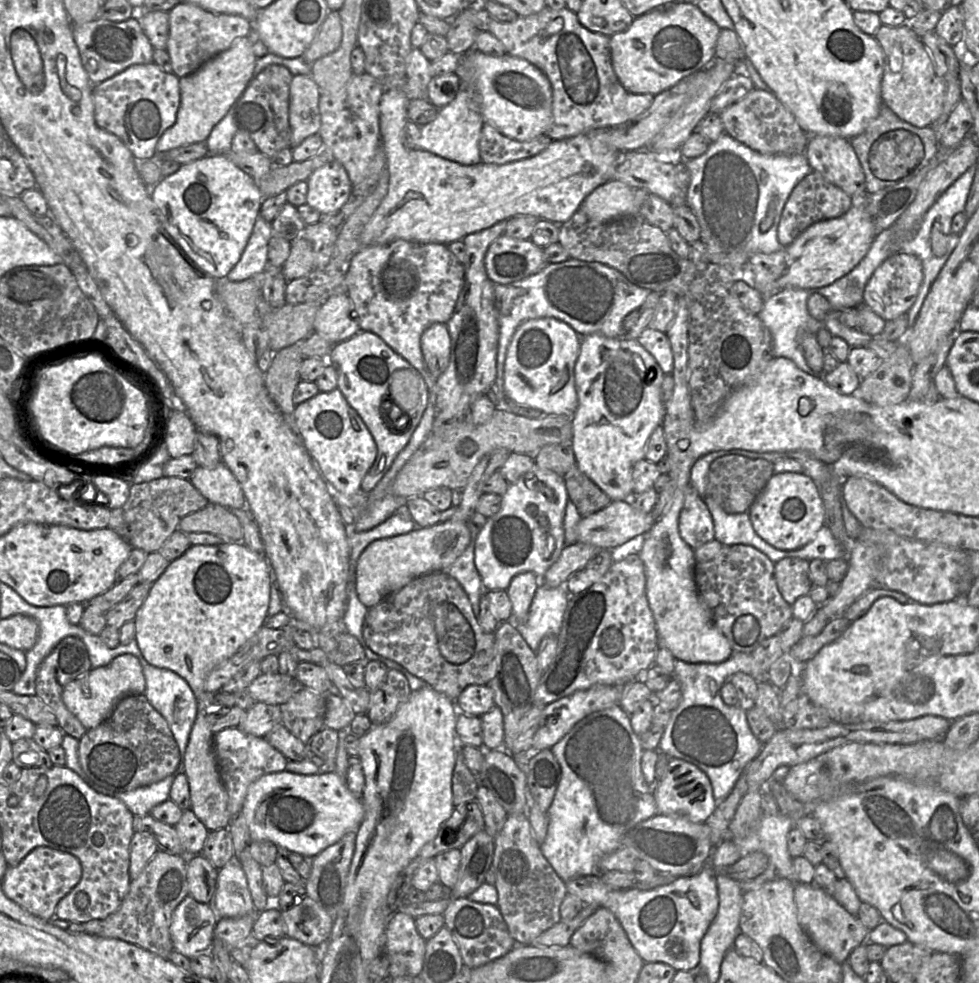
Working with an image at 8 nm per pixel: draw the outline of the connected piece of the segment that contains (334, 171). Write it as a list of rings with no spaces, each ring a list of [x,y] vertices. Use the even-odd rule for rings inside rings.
[[[337,160],[315,170],[307,185],[306,204],[322,215],[339,212],[353,190],[347,171]]]

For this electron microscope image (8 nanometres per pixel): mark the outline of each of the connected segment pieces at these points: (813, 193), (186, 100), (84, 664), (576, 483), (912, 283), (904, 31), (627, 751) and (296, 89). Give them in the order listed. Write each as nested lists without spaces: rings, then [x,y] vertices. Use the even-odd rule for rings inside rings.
[[[812,170],[795,186],[784,206],[778,225],[779,242],[784,247],[789,246],[812,224],[845,214],[854,205],[855,200],[857,199],[825,180],[819,172]]]
[[[248,37],[236,39],[229,49],[205,62],[195,72],[179,78],[180,107],[175,123],[156,145],[157,153],[193,143],[205,143],[213,128],[224,118],[254,77],[257,62]]]
[[[66,636],[61,639],[38,667],[35,678],[36,695],[50,708],[57,718],[58,727],[76,739],[80,739],[87,731],[75,715],[65,706],[62,700],[64,686],[85,675],[91,667],[88,650],[84,642],[77,636]]]
[[[577,465],[567,471],[563,478],[569,500],[582,517],[596,513],[611,504],[612,499],[580,471]]]
[[[898,252],[888,257],[868,280],[863,301],[873,312],[885,321],[893,320],[907,314],[915,303],[923,282],[923,266],[915,255]]]
[[[908,22],[889,27],[881,25],[873,36],[880,45],[884,65],[881,100],[901,120],[917,127],[931,126],[942,113],[945,81],[935,72],[930,52]]]
[[[617,704],[612,707],[593,712],[583,718],[575,724],[573,728],[561,740],[559,740],[559,742],[553,745],[550,750],[561,767],[561,779],[555,792],[553,802],[548,810],[548,830],[544,842],[541,844],[541,851],[546,860],[564,882],[582,876],[599,875],[600,860],[603,856],[621,847],[621,839],[623,835],[639,822],[647,820],[658,814],[653,794],[653,787],[646,783],[641,770],[641,758],[643,753],[641,739],[632,729],[630,715],[626,713],[626,711],[619,704]]]
[[[294,75],[290,83],[289,123],[291,129],[290,148],[319,133],[320,89],[311,75]]]

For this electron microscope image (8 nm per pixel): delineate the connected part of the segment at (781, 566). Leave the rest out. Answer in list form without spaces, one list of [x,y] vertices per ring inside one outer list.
[[[787,557],[774,563],[774,578],[783,599],[792,605],[797,598],[807,595],[812,586],[809,561]]]

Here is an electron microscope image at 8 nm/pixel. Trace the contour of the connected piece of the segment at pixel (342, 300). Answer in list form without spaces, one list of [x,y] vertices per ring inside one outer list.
[[[347,294],[330,297],[316,313],[314,332],[333,345],[350,339],[359,331],[353,302]]]

